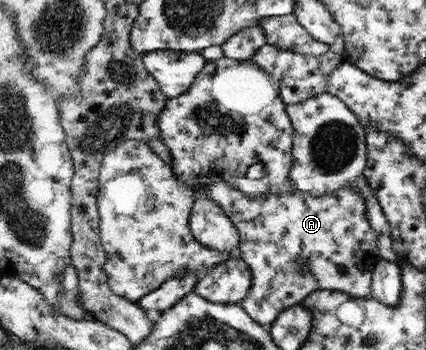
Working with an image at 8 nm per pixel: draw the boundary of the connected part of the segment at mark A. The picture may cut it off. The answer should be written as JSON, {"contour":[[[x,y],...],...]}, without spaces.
{"contour":[[[214,181],[206,185],[204,194],[208,196],[222,211],[225,216],[231,221],[231,224],[238,232],[238,249],[240,250],[240,259],[245,261],[253,273],[252,286],[249,288],[249,294],[241,301],[240,306],[247,314],[253,318],[259,325],[267,327],[278,319],[278,315],[295,304],[301,304],[302,301],[315,291],[337,291],[347,296],[360,298],[365,300],[370,296],[370,279],[374,264],[378,262],[378,233],[371,228],[369,219],[366,216],[365,200],[362,199],[361,193],[355,188],[341,188],[338,191],[330,192],[325,196],[311,196],[310,193],[294,190],[293,192],[270,192],[264,196],[247,196],[245,192],[234,188],[233,183],[229,181]]]}

